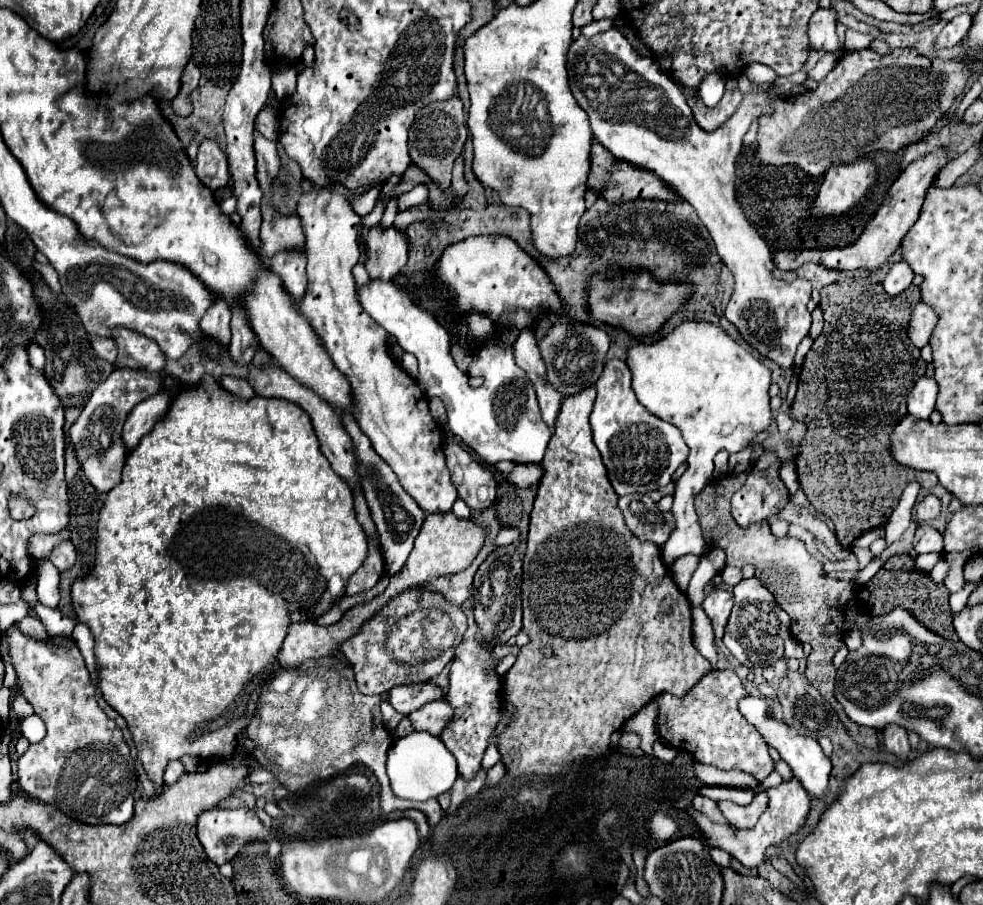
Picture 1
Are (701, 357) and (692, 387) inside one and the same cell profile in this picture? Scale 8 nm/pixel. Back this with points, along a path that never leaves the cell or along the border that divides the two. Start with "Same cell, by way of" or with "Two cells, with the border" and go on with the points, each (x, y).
Same cell, by way of (703, 372)

